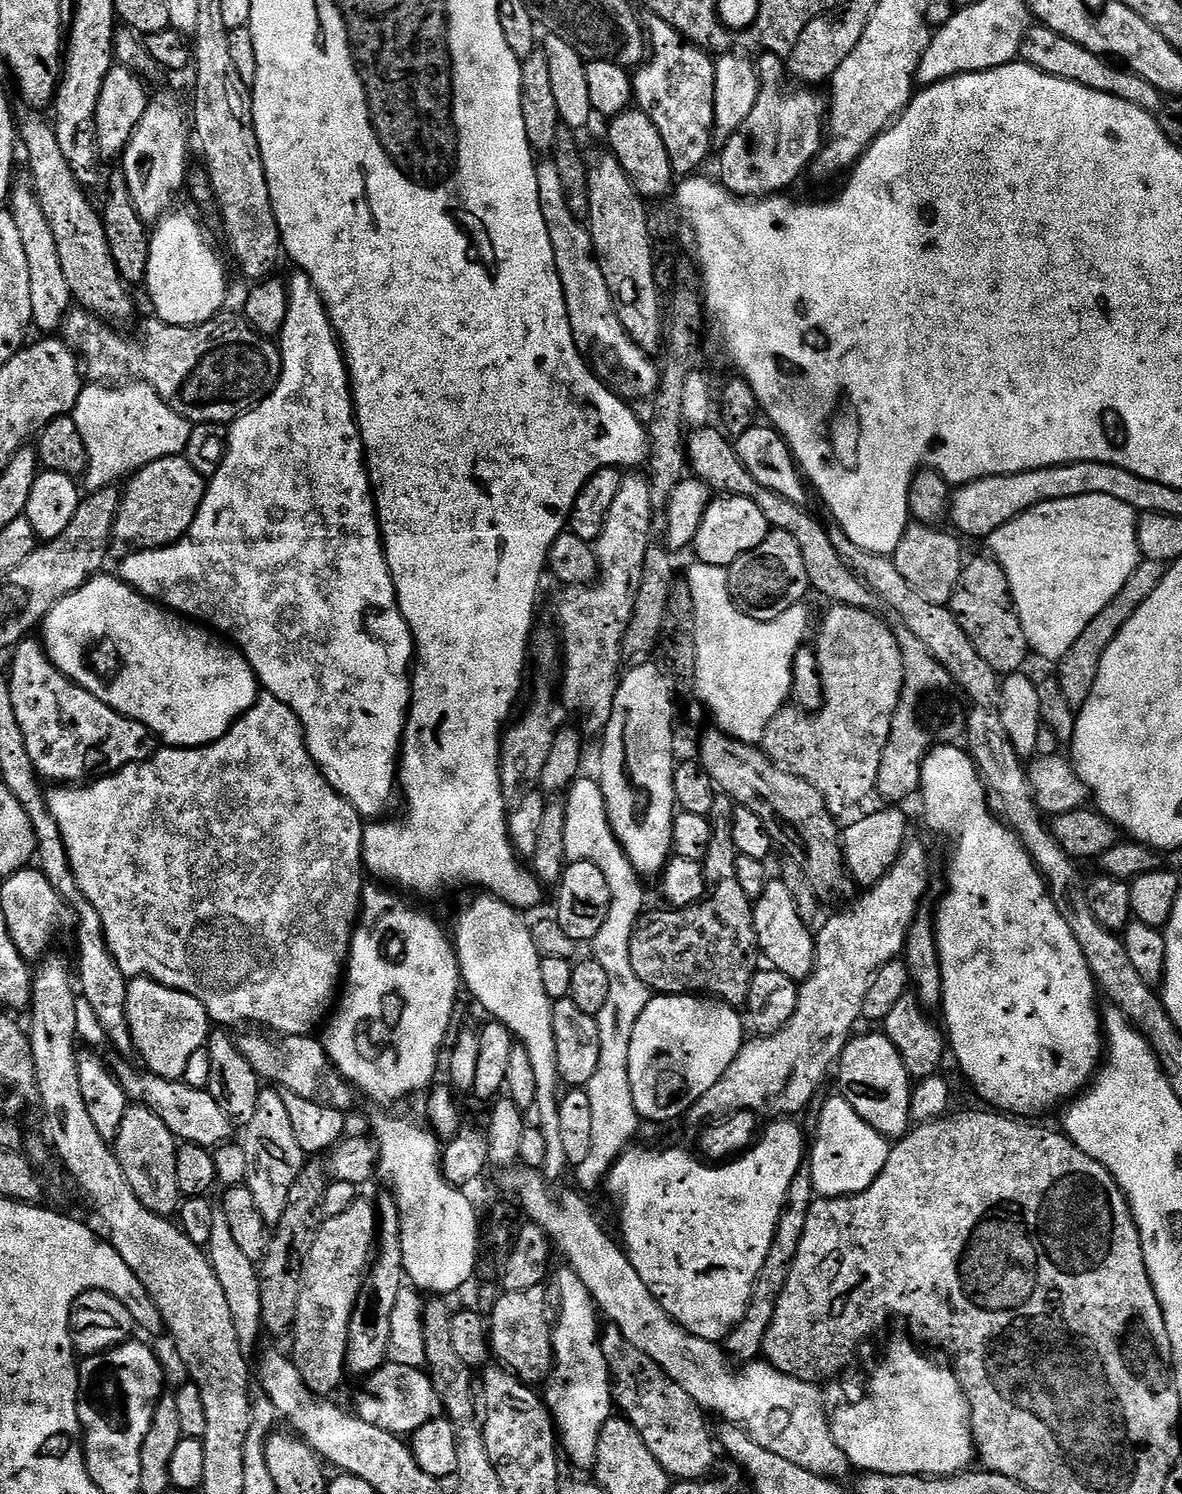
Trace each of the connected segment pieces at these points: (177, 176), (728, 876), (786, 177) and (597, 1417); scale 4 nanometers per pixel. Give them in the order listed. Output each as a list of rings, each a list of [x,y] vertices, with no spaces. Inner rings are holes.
[[[160,92],[157,96],[155,93],[132,141],[122,153],[122,178],[127,181],[136,209],[145,222],[159,221],[173,207],[176,191],[183,184],[185,187],[190,176],[188,136],[190,140],[190,116],[186,108],[184,112],[183,102],[172,92]]]
[[[718,794],[712,807],[712,837],[710,850],[706,850],[703,860],[706,891],[704,897],[685,908],[672,908],[668,912],[645,911],[636,924],[634,934],[630,938],[630,963],[638,978],[646,982],[653,993],[665,996],[682,996],[685,994],[703,994],[708,998],[723,1000],[731,1008],[743,1009],[748,1003],[750,982],[755,978],[758,965],[758,945],[756,943],[756,927],[752,917],[753,901],[742,891],[738,883],[738,858],[740,851],[734,846],[734,830],[732,819],[737,805],[732,797]]]
[[[764,54],[759,57],[760,93],[750,118],[734,130],[734,134],[723,141],[724,149],[720,152],[720,173],[718,179],[727,192],[733,192],[741,198],[763,198],[774,196],[788,190],[788,187],[803,172],[809,171],[810,165],[820,152],[826,139],[826,100],[819,96],[819,91],[808,86],[797,86],[790,82],[785,61],[779,56]]]
[[[563,1267],[554,1272],[560,1313],[557,1316],[555,1313],[552,1324],[552,1373],[548,1375],[548,1389],[543,1389],[542,1399],[552,1414],[552,1423],[556,1425],[567,1463],[569,1460],[576,1468],[591,1469],[596,1463],[602,1426],[614,1416],[612,1375],[608,1373],[606,1354],[602,1354],[602,1324],[590,1290],[586,1290],[574,1269]]]

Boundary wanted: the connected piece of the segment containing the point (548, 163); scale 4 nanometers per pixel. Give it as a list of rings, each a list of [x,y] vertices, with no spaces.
[[[544,158],[536,165],[538,174],[538,202],[542,206],[542,218],[546,218],[546,230],[550,230],[550,246],[554,246],[554,266],[558,266],[558,278],[562,282],[562,290],[566,298],[566,310],[570,318],[570,330],[574,334],[574,342],[578,350],[585,354],[592,351],[605,352],[627,378],[629,384],[640,396],[655,397],[660,391],[661,369],[656,368],[653,357],[618,322],[618,310],[614,310],[614,298],[610,294],[610,286],[606,286],[606,278],[602,275],[602,266],[598,266],[598,258],[594,250],[592,236],[588,232],[587,223],[575,216],[570,210],[570,202],[566,202],[566,190],[562,187],[562,178],[558,178],[558,166],[555,159]]]

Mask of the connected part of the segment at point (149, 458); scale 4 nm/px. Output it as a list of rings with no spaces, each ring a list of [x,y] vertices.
[[[124,382],[119,386],[89,383],[70,415],[86,442],[86,481],[92,490],[119,485],[150,462],[181,455],[193,429],[193,425],[179,416],[151,385],[141,382]]]

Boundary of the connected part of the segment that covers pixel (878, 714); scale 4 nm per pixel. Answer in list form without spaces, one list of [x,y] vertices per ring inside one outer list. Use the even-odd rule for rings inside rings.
[[[832,604],[829,609],[814,641],[818,666],[822,670],[824,707],[819,712],[809,714],[802,708],[786,706],[772,719],[770,726],[766,726],[762,747],[780,768],[810,782],[810,786],[822,794],[833,814],[841,814],[876,791],[882,750],[886,750],[890,726],[902,694],[904,667],[895,631],[891,627],[888,629],[875,616],[875,611],[845,604]]]

